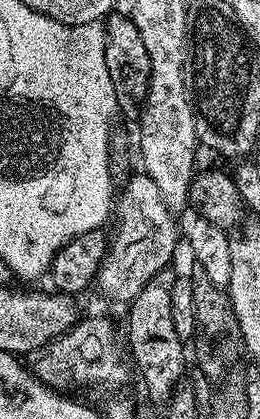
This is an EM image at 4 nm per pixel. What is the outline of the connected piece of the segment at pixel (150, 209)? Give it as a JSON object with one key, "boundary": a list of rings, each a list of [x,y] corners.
{"boundary":[[[137,173],[125,185],[124,192],[121,195],[119,192],[114,203],[114,223],[115,219],[116,228],[110,231],[108,248],[96,274],[94,287],[106,298],[117,299],[121,305],[127,305],[134,297],[138,297],[138,293],[142,293],[142,288],[146,286],[146,281],[150,281],[150,277],[154,277],[159,271],[169,266],[168,262],[176,251],[176,239],[178,243],[178,219],[166,205],[166,201],[162,201],[162,193],[158,190],[158,185],[154,185],[154,181],[150,181],[150,177],[143,173]]]}

